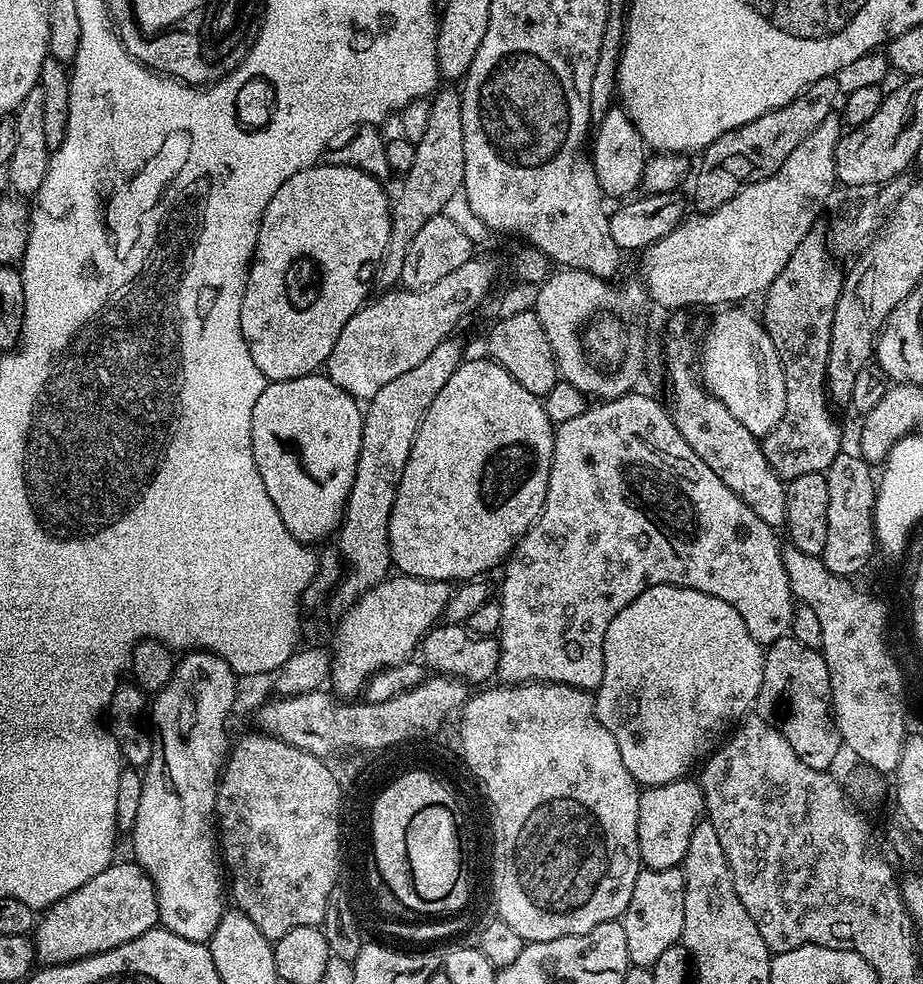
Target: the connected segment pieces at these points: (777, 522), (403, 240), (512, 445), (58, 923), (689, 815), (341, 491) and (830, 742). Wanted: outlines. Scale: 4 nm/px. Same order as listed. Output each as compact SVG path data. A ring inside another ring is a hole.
M676 310L671 313L668 320L668 329L664 332L664 356L668 359L668 380L672 383L672 404L670 415L676 428L686 438L690 450L738 494L762 522L777 530L784 528L786 518L786 484L780 475L766 462L763 443L718 398L708 393L707 388L698 379L698 340L692 337L692 324L688 321L689 313Z
M444 87L431 97L430 122L426 122L426 131L422 133L422 138L415 141L414 164L408 172L403 173L404 185L390 204L390 242L386 246L384 260L380 263L375 279L375 283L379 287L381 284L381 289L384 290L395 289L400 284L402 262L406 262L406 250L410 250L410 242L417 236L418 230L422 230L422 226L426 226L430 218L441 215L446 202L450 202L450 198L457 195L464 186L466 146L462 142L462 102L455 87Z
M465 359L450 374L450 382L430 402L414 446L410 446L410 458L406 458L406 470L402 470L402 482L396 488L388 527L392 563L405 576L449 582L483 577L483 572L490 571L496 563L507 561L546 502L554 454L552 419L546 414L541 397L530 394L495 360L483 359Z
M135 862L112 863L102 874L94 874L86 886L78 886L61 900L43 909L34 928L37 961L45 965L68 964L100 952L114 950L160 924L156 887Z
M692 778L675 780L657 788L644 788L638 802L638 850L641 865L654 870L680 868L705 808L704 791Z
M324 374L265 383L258 402L254 402L254 462L258 466L258 474L262 474L262 482L266 482L266 494L270 494L270 502L274 502L278 510L278 518L286 522L286 530L290 530L299 544L315 545L315 540L324 540L339 529L344 508L348 505L348 495L354 486L363 433L364 413L356 397Z
M786 635L778 642L767 645L764 653L764 669L762 670L762 686L754 705L755 711L774 725L790 742L794 754L806 762L806 766L814 766L814 770L828 770L833 766L836 755L842 752L840 732L836 721L832 719L832 687L830 686L830 670L826 666L823 655L810 646L802 646L793 636Z

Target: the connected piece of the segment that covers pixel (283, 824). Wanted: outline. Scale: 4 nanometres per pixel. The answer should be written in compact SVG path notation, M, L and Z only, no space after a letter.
M259 734L260 736L244 736L240 741L235 741L234 747L226 757L226 763L221 771L219 781L216 785L216 814L218 821L218 847L222 853L222 863L230 877L230 896L236 899L235 907L262 930L262 934L270 941L278 941L282 934L290 934L298 926L320 926L323 925L324 917L329 915L330 901L332 900L328 889L331 889L333 873L336 873L336 814L337 814L337 792L336 784L332 776L312 760L312 757L304 756L302 750L282 742L277 736Z

